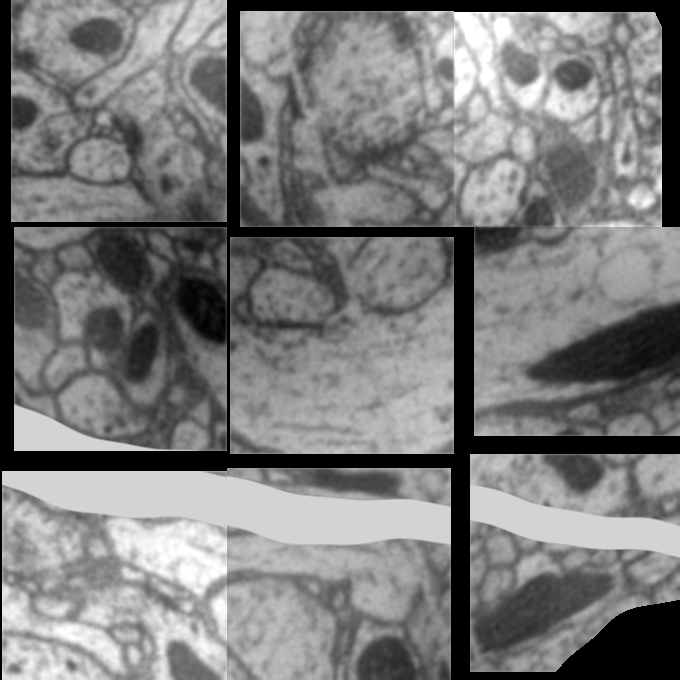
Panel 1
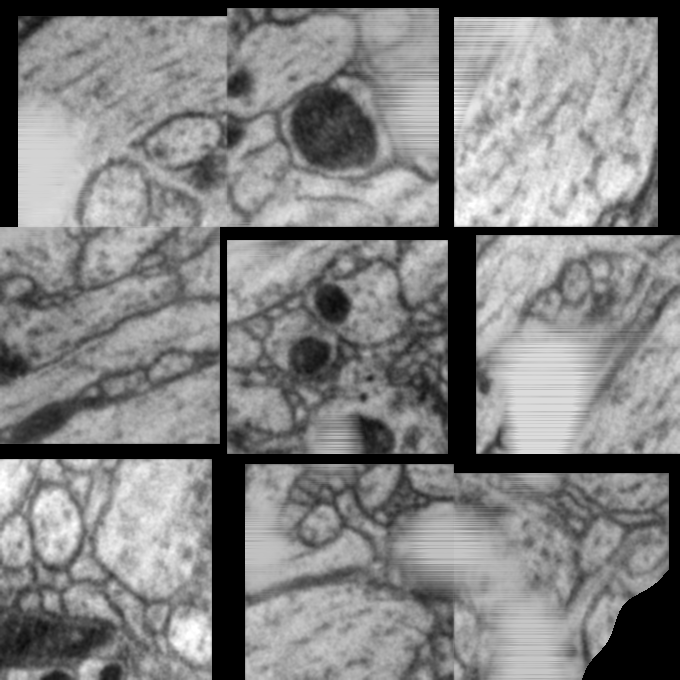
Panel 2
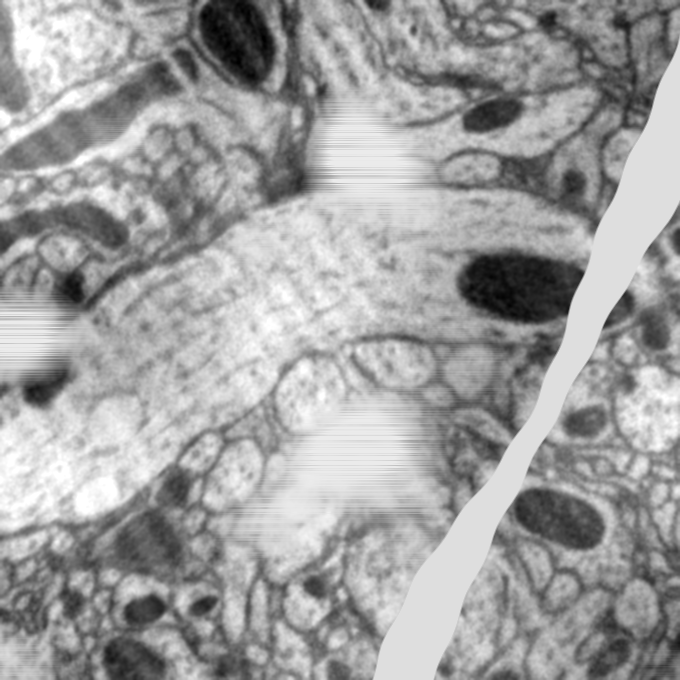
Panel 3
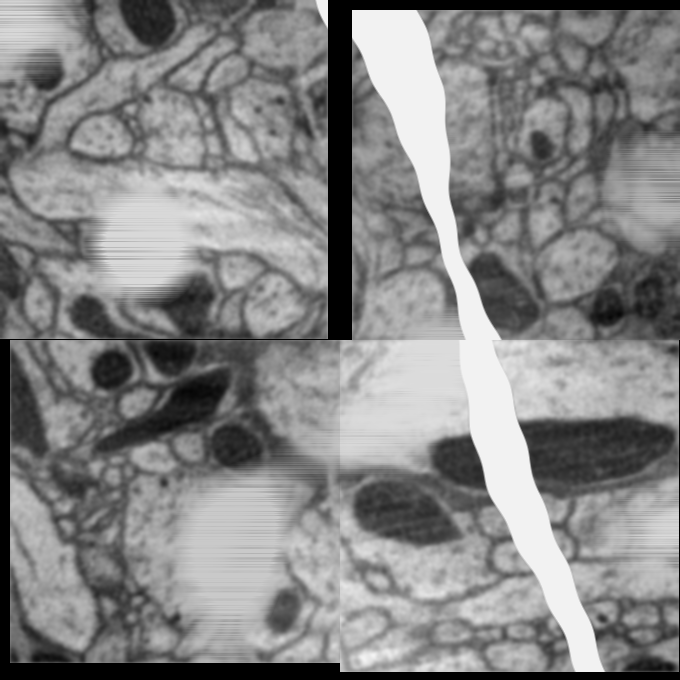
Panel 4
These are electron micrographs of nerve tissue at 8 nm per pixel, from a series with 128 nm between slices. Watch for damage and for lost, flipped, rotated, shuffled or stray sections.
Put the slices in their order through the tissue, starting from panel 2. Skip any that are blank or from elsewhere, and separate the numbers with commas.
2, 3, 1, 4

